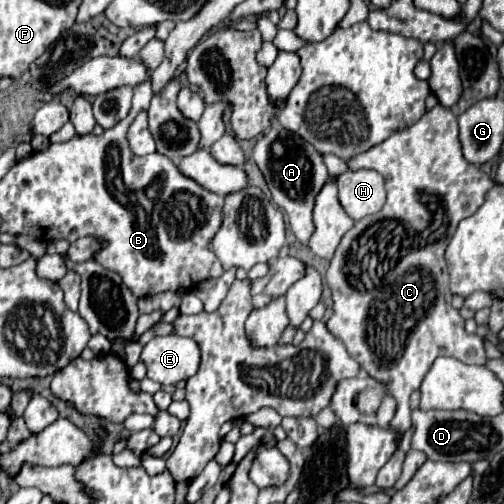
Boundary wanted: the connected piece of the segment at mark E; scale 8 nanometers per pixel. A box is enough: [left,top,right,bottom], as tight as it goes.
[142,334,200,386]

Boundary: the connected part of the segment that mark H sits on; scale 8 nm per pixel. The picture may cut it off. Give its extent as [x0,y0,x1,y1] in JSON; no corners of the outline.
[336,170,386,220]

